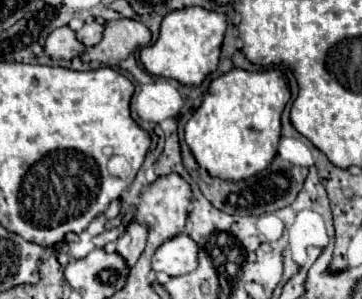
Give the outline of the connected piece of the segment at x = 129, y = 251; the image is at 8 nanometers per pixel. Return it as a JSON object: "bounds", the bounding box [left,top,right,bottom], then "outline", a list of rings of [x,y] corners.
{"bounds":[117,222,147,268],"outline":[[[133,222],[133,226],[129,226],[123,236],[117,240],[117,254],[121,254],[127,262],[129,268],[135,266],[137,258],[141,256],[143,248],[145,248],[145,240],[147,240],[147,228]]]}

